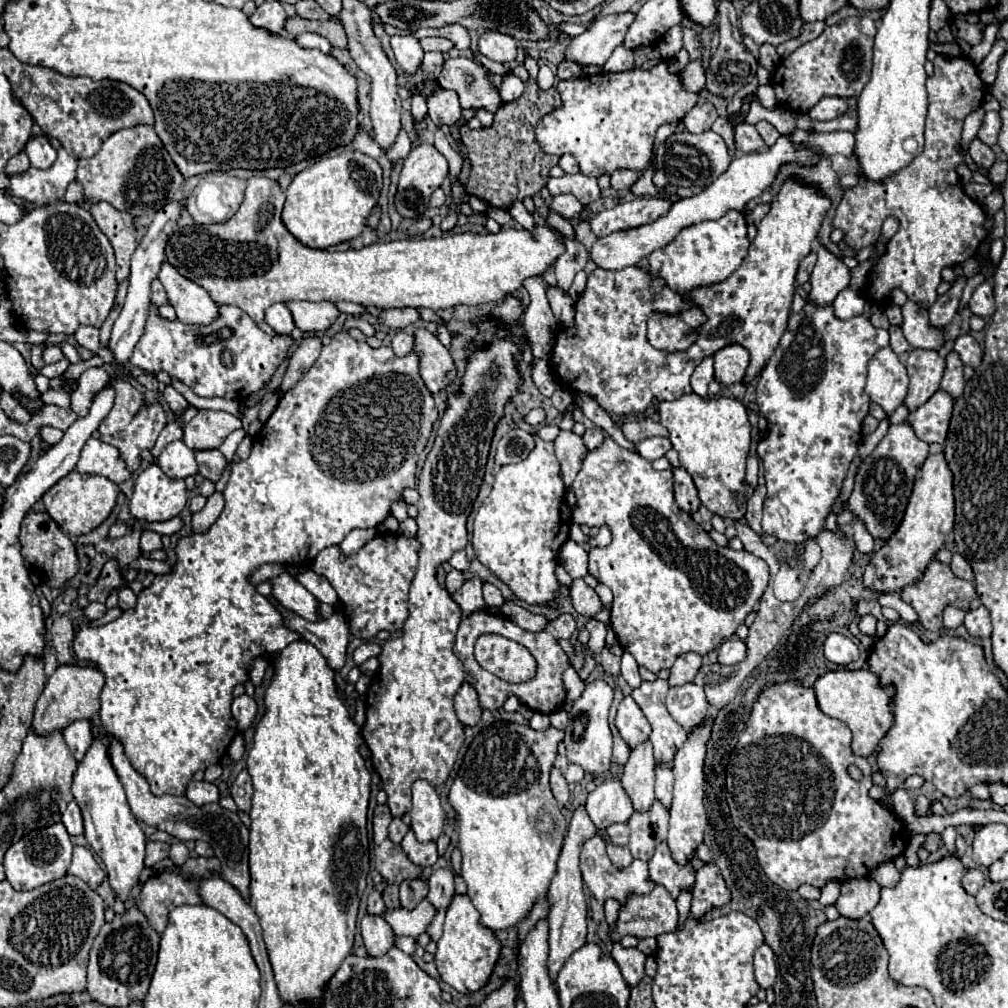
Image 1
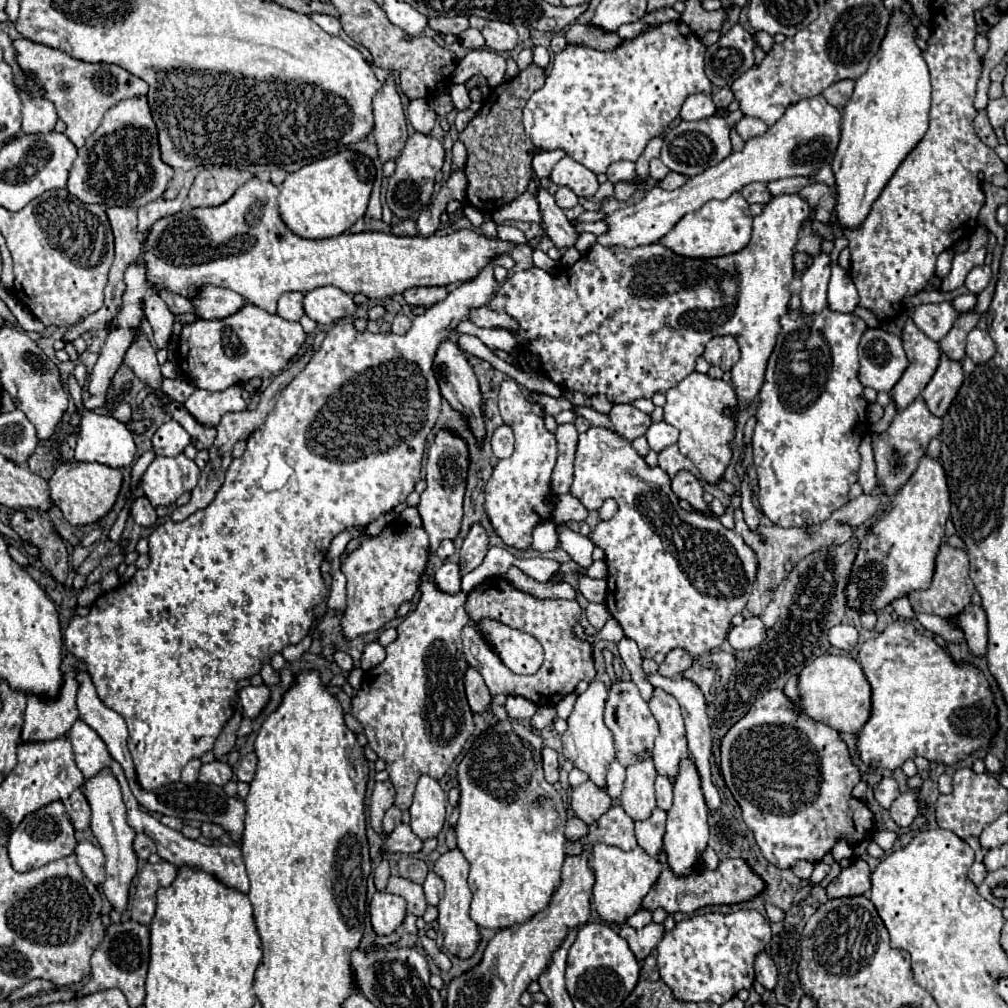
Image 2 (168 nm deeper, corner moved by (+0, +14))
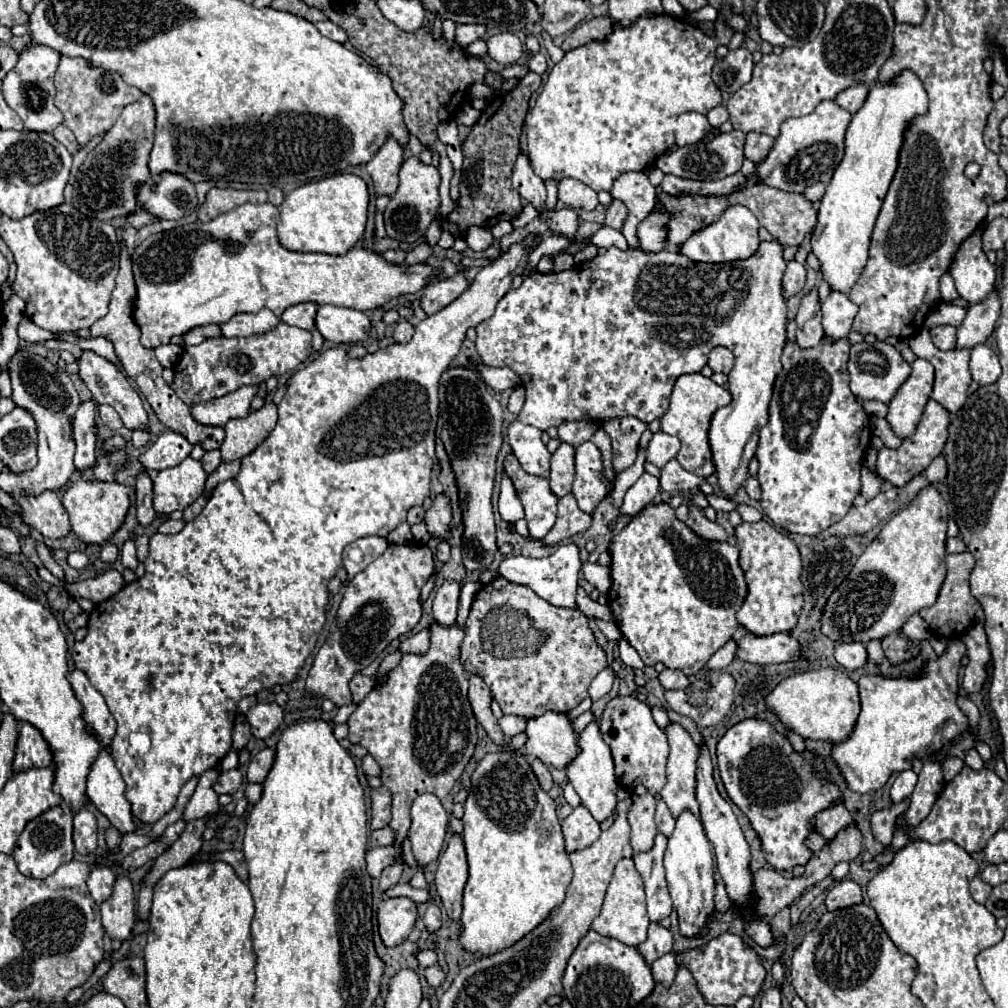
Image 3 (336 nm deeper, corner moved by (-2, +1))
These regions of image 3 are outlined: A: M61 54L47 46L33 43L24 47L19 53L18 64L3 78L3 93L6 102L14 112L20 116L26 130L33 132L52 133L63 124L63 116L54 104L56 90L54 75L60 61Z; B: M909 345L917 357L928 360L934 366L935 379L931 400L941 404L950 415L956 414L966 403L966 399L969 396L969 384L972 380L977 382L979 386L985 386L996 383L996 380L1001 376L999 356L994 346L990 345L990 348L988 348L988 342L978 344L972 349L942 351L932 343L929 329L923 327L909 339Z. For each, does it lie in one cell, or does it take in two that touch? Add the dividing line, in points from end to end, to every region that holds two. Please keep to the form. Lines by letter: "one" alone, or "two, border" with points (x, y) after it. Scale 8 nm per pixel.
A: one
B: two, border (971, 349), (968, 369), (972, 379)

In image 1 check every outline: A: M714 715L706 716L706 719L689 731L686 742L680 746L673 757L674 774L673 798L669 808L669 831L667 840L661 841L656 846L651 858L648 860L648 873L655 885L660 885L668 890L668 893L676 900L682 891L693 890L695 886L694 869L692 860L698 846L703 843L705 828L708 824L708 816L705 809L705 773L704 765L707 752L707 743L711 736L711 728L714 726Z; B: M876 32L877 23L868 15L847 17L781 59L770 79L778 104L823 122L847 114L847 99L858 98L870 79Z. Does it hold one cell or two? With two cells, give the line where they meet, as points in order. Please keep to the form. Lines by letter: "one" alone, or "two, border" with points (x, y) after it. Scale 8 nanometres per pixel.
A: two, border (667, 840), (670, 854), (678, 862), (684, 862), (694, 854)
B: two, border (846, 100), (840, 96), (824, 96), (808, 113)

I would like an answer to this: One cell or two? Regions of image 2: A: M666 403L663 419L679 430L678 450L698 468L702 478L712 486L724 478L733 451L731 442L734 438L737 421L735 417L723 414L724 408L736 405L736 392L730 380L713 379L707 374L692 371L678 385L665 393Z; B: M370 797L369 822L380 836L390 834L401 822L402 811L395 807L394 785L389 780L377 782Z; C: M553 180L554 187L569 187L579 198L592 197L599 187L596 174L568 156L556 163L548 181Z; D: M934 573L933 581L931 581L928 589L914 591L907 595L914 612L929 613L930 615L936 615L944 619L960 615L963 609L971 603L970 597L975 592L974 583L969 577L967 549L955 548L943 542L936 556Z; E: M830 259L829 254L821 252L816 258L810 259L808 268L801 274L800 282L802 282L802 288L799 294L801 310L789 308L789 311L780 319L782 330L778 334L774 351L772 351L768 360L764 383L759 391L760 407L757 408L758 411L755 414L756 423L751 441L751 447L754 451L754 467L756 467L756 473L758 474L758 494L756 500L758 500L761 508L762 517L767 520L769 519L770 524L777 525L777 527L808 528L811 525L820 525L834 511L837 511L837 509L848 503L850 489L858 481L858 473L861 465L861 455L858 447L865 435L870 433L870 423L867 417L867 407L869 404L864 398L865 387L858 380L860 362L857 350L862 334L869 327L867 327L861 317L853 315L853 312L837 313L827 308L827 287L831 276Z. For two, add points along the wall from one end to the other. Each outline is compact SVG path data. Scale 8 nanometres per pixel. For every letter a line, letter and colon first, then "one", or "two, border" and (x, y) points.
A: one
B: two, border (394, 806), (383, 815), (381, 820), (381, 828), (385, 833)
C: one
D: one
E: two, border (826, 308), (824, 307), (818, 313), (813, 314), (806, 314), (800, 310)

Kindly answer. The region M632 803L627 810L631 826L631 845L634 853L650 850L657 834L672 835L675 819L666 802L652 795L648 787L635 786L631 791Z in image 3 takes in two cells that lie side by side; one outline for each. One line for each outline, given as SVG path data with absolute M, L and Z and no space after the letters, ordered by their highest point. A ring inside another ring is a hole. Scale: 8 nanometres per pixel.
M643 785L635 786L631 791L632 803L627 810L627 819L631 826L631 845L634 853L650 850L659 834L655 822L657 797Z
M657 797L657 808L655 811L655 822L658 827L658 831L667 837L672 835L675 827L675 819L670 813L670 809L666 806L666 802L662 798Z

